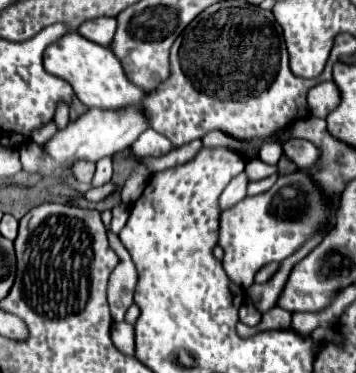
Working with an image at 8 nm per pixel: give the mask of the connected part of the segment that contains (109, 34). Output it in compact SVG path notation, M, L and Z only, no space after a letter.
M97 18L95 22L83 22L79 28L79 34L85 36L91 42L97 42L101 46L111 46L117 32L117 20L115 18Z

